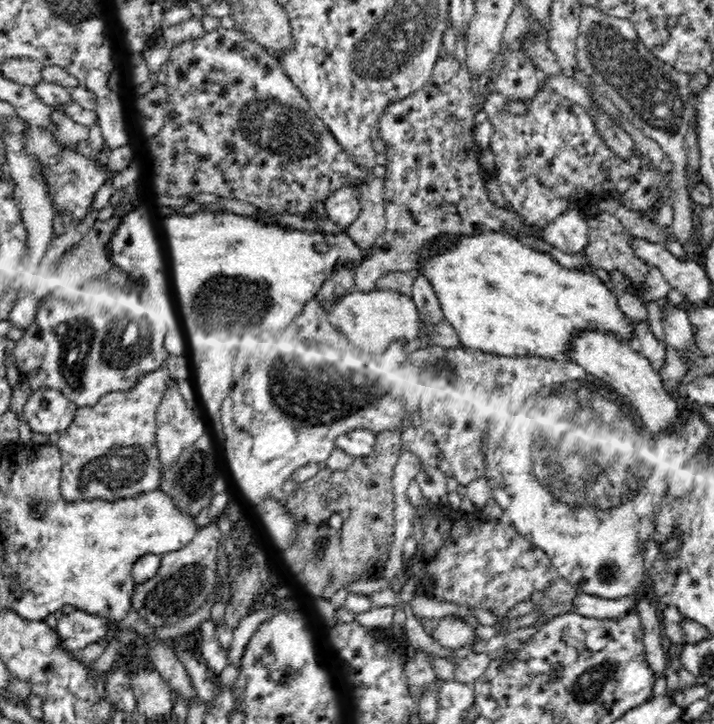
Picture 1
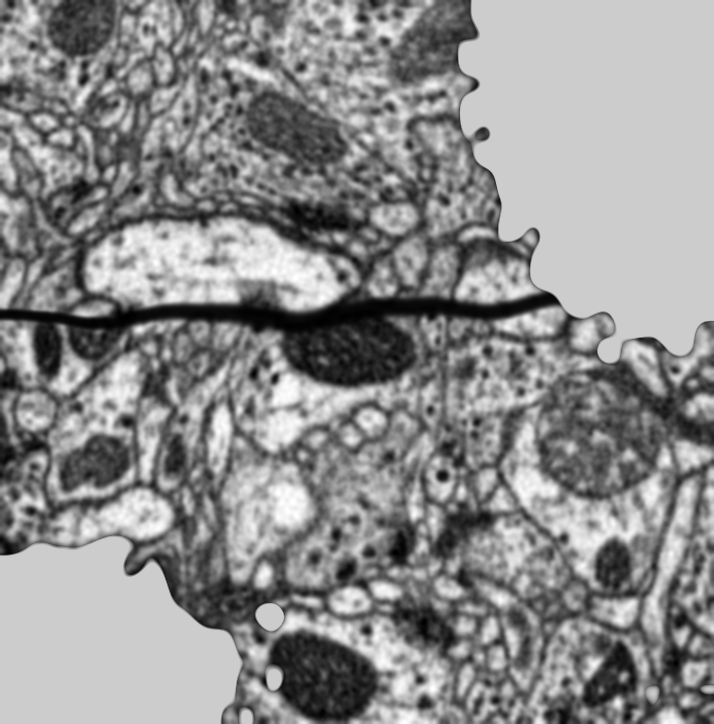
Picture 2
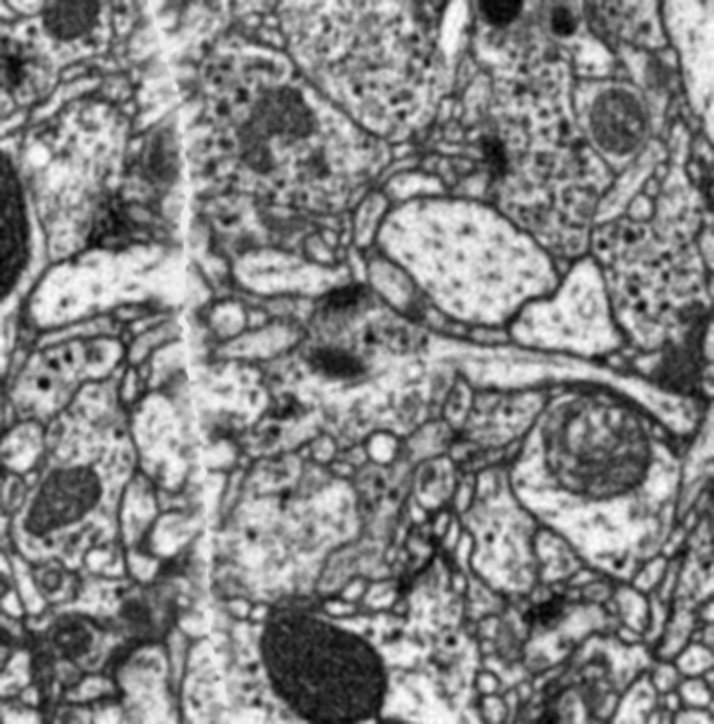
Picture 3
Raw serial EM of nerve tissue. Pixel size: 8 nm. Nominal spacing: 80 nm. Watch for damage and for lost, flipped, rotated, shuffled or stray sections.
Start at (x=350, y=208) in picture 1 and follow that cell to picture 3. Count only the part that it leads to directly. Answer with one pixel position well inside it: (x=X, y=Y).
(x=404, y=186)

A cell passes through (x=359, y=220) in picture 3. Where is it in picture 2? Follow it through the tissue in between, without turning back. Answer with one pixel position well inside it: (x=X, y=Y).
(x=382, y=286)

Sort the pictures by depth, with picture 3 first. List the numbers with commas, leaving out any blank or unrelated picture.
3, 2, 1

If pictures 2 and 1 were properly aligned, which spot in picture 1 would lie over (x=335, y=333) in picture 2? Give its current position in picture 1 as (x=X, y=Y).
(x=321, y=377)

